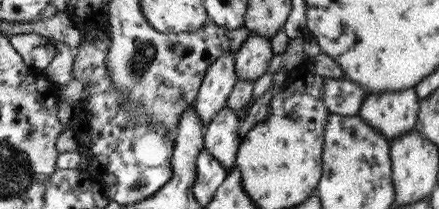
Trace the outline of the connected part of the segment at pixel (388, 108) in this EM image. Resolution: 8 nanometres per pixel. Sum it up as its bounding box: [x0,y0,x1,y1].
[359,88,421,139]

